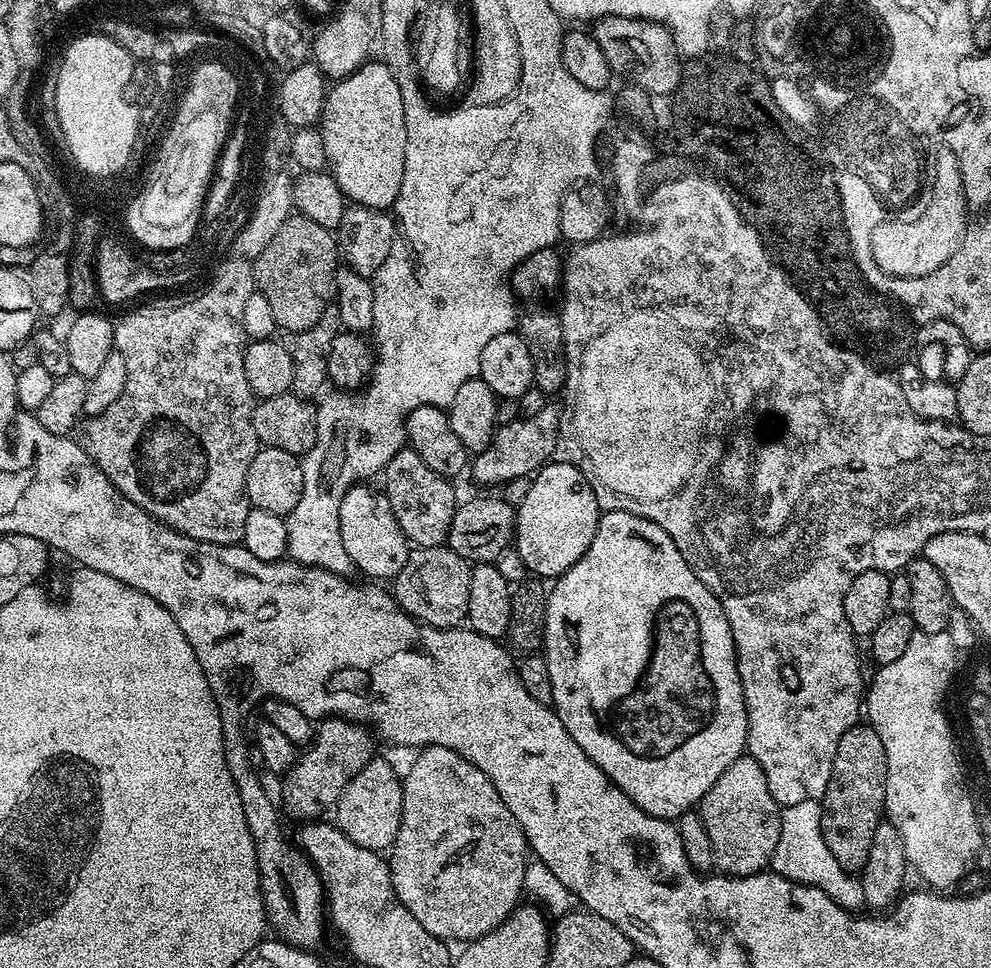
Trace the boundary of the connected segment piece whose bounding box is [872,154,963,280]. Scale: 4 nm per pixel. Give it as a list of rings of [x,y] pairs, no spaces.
[[[939,155],[938,178],[934,180],[932,197],[927,206],[926,213],[917,217],[912,223],[889,224],[884,230],[875,229],[873,233],[874,246],[873,254],[876,256],[877,268],[889,276],[895,276],[897,279],[923,280],[926,274],[932,274],[946,262],[949,252],[955,248],[956,240],[959,240],[960,229],[963,227],[963,201],[960,198],[960,181],[957,173],[957,163],[955,157],[949,155]]]

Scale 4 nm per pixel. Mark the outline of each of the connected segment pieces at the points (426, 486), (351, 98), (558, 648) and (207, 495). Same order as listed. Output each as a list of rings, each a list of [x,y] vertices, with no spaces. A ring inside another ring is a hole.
[[[410,446],[401,448],[394,458],[384,467],[382,491],[388,497],[390,510],[407,538],[409,545],[418,548],[438,548],[448,539],[450,524],[458,507],[453,481],[447,476],[434,474],[422,458]]]
[[[369,62],[360,67],[359,72],[352,72],[349,76],[337,79],[334,86],[327,89],[327,101],[321,111],[318,130],[322,134],[322,142],[328,151],[328,162],[330,171],[335,176],[338,186],[344,192],[344,199],[348,202],[359,202],[367,208],[379,208],[388,210],[393,207],[394,202],[398,198],[398,190],[400,189],[400,174],[402,171],[402,162],[406,158],[406,114],[402,114],[402,106],[400,105],[400,91],[398,90],[398,82],[392,80],[390,70],[383,62]]]
[[[605,511],[601,515],[586,554],[582,554],[582,558],[578,558],[578,562],[574,562],[570,570],[560,575],[553,583],[556,585],[551,585],[548,593],[542,655],[550,666],[550,682],[554,690],[551,707],[562,726],[566,726],[570,738],[574,738],[574,742],[582,746],[584,753],[591,758],[594,766],[604,771],[606,778],[613,780],[646,814],[675,821],[683,812],[693,811],[699,805],[710,786],[714,786],[714,782],[722,778],[730,762],[745,755],[748,746],[748,711],[736,665],[736,643],[721,598],[696,577],[688,560],[682,558],[678,546],[674,546],[674,538],[670,538],[670,534],[662,530],[662,526],[658,526],[647,516],[611,511]]]
[[[233,263],[224,265],[223,271],[219,273],[219,279],[216,279],[215,288],[203,295],[201,299],[196,299],[193,303],[183,303],[182,305],[174,305],[169,308],[160,308],[156,310],[149,310],[140,312],[140,316],[121,315],[114,324],[114,331],[112,334],[112,342],[115,351],[122,354],[122,358],[126,358],[126,386],[122,390],[122,394],[118,394],[118,402],[114,402],[114,406],[110,406],[110,410],[106,410],[101,416],[91,417],[83,425],[82,443],[88,456],[93,460],[102,470],[102,474],[106,474],[106,478],[110,478],[110,482],[116,487],[119,492],[126,498],[130,498],[130,502],[134,502],[138,506],[142,506],[142,510],[146,510],[158,522],[162,522],[166,526],[170,526],[175,532],[186,534],[190,538],[194,538],[198,542],[210,542],[211,544],[240,544],[244,539],[244,531],[246,530],[246,518],[248,517],[249,502],[246,494],[246,470],[250,470],[250,462],[254,462],[254,454],[262,447],[258,434],[254,434],[254,422],[252,421],[252,410],[254,407],[254,397],[250,390],[250,382],[246,382],[246,366],[244,365],[244,350],[240,345],[240,314],[246,310],[246,301],[250,298],[251,291],[251,272],[248,272],[248,267],[245,264]]]

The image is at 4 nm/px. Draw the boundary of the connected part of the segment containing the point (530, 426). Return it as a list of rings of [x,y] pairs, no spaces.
[[[546,406],[534,418],[521,416],[519,420],[499,425],[486,450],[475,453],[470,460],[470,473],[480,484],[505,486],[516,478],[531,477],[553,459],[552,451],[560,444],[559,407]]]

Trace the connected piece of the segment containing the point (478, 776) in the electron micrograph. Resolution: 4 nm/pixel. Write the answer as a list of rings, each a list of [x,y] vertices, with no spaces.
[[[430,744],[419,749],[417,761],[414,762],[410,774],[406,774],[402,783],[404,786],[402,822],[398,830],[398,838],[392,844],[390,855],[387,857],[394,890],[402,902],[402,906],[406,906],[406,910],[410,910],[410,914],[414,914],[414,918],[418,918],[418,922],[422,922],[422,926],[431,936],[437,936],[439,940],[445,942],[453,942],[452,940],[471,942],[480,939],[488,932],[493,932],[522,900],[524,871],[530,863],[528,839],[524,836],[522,826],[518,826],[518,822],[514,818],[514,814],[510,814],[506,802],[502,802],[498,790],[494,790],[494,782],[490,782],[490,778],[486,778],[486,774],[482,774],[482,770],[478,770],[478,766],[466,762],[466,758],[462,758],[462,754],[458,754],[454,750],[446,750],[437,744]]]

